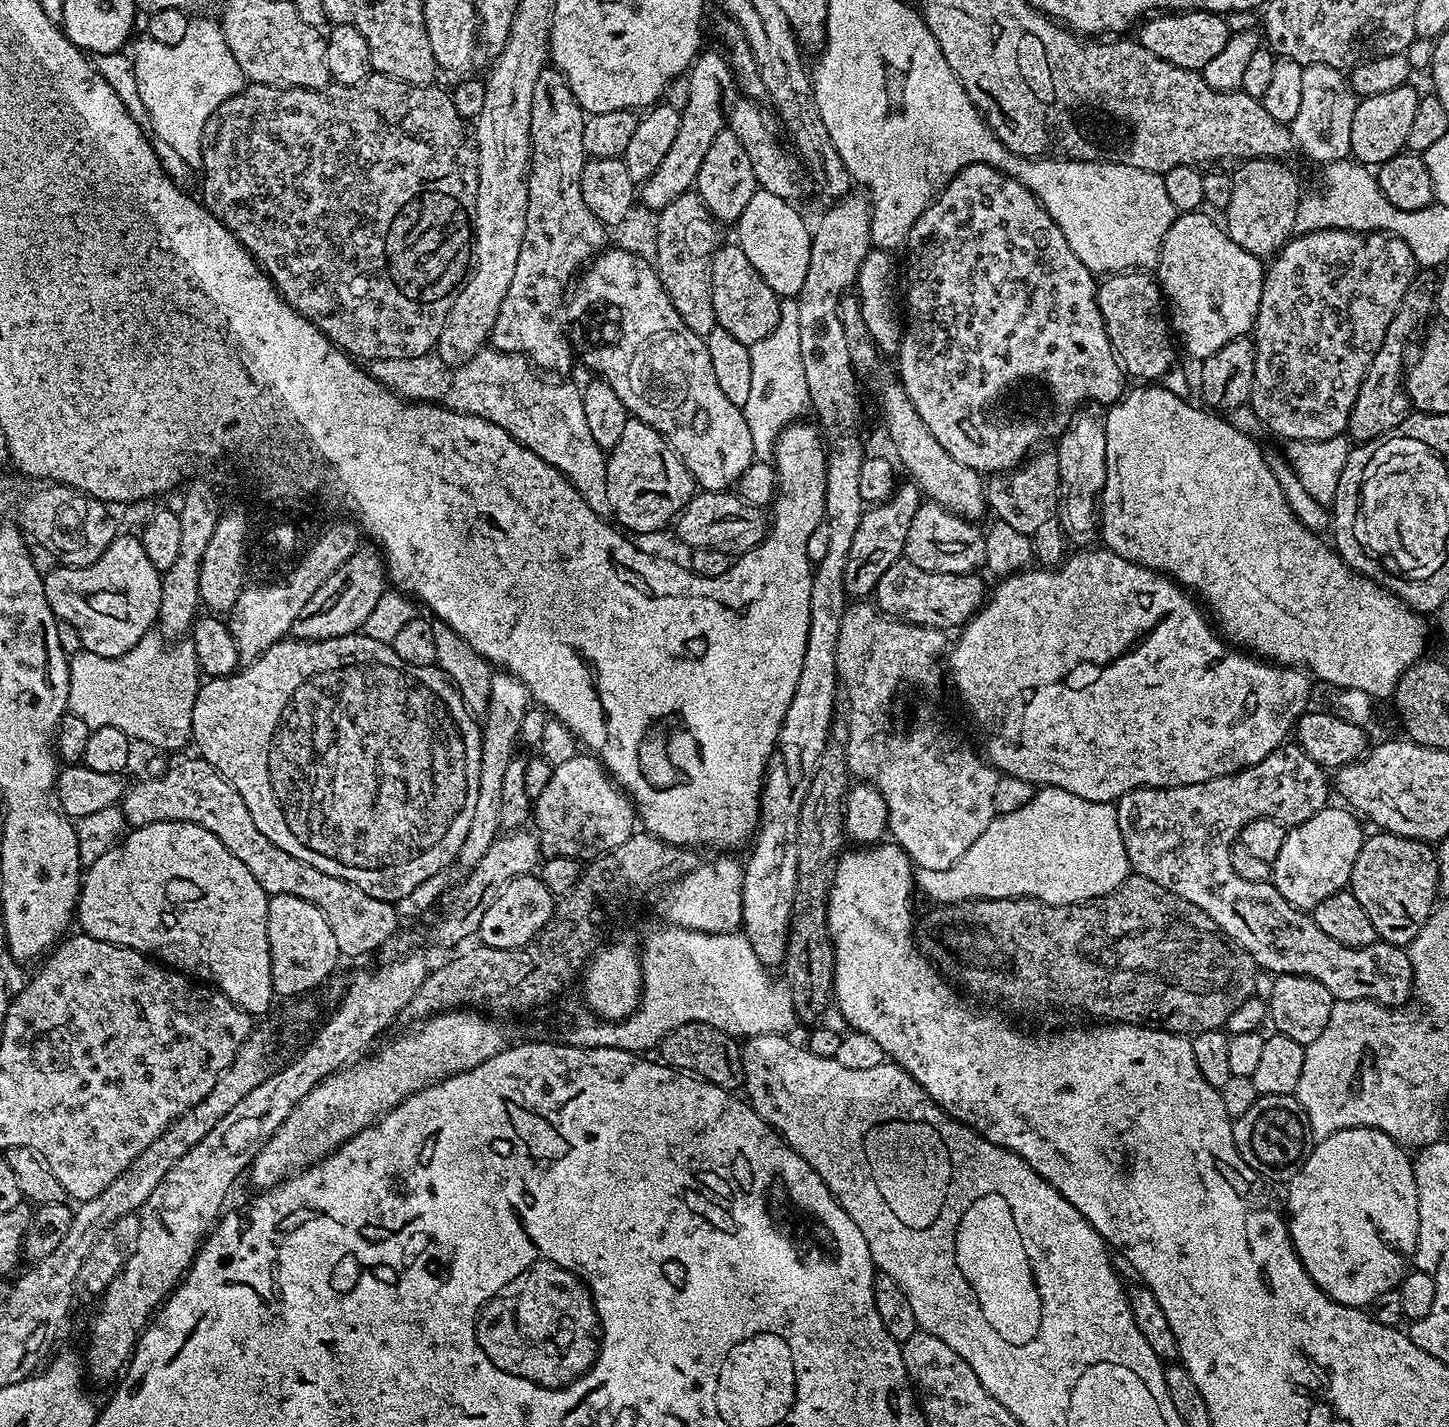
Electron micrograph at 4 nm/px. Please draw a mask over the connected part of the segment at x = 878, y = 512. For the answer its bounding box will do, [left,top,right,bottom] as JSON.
[844,482,922,598]

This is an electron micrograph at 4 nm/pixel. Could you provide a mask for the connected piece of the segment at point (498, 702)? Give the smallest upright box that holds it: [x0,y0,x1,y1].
[454,670,530,870]

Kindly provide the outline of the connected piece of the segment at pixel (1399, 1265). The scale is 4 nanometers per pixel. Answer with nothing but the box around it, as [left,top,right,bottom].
[1286,1128,1418,1308]

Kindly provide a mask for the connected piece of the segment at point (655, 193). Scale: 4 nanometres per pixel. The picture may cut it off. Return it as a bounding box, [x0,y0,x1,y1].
[638,51,738,210]

